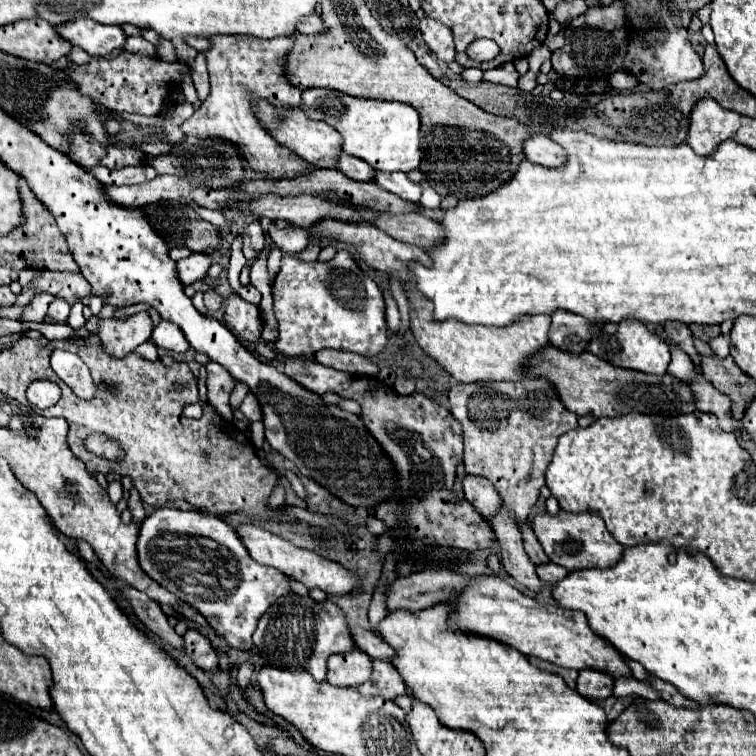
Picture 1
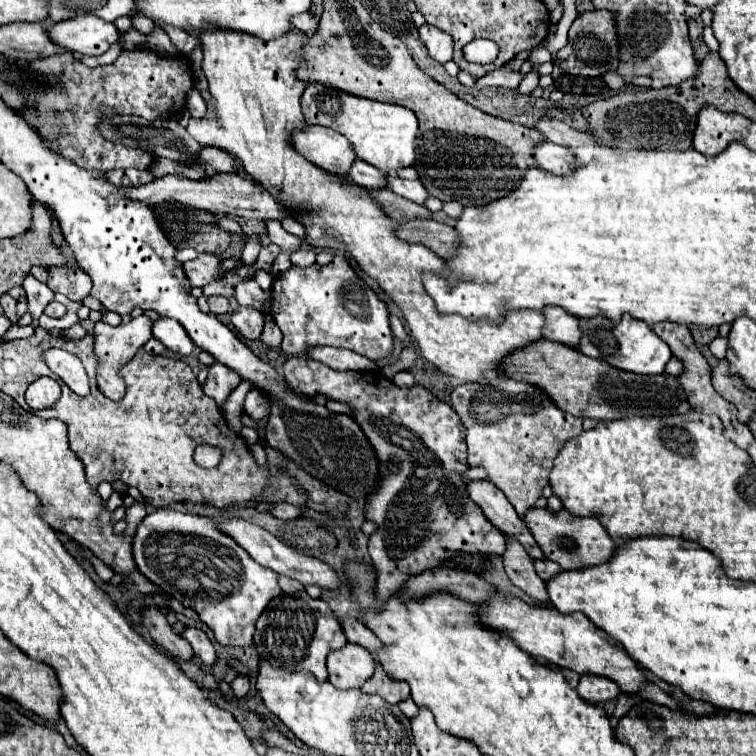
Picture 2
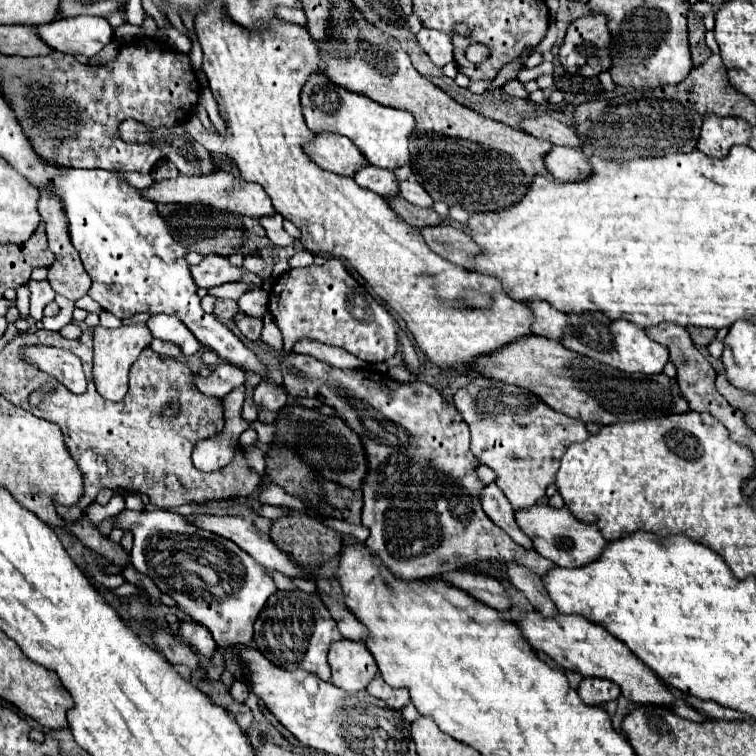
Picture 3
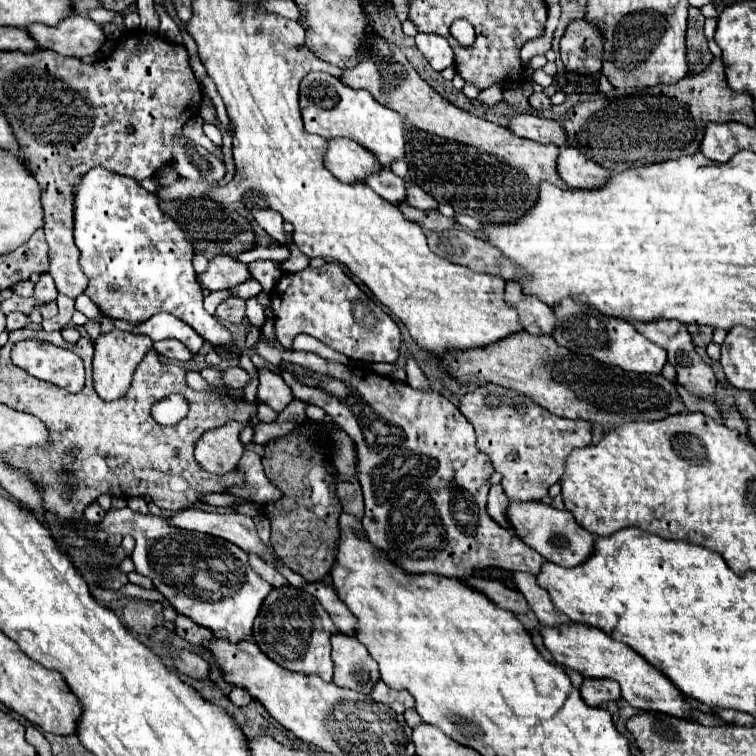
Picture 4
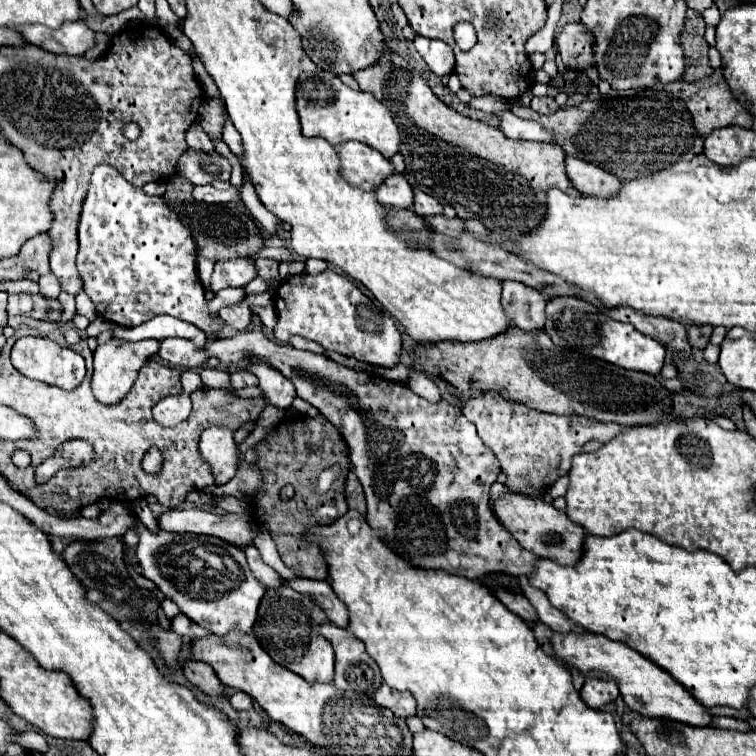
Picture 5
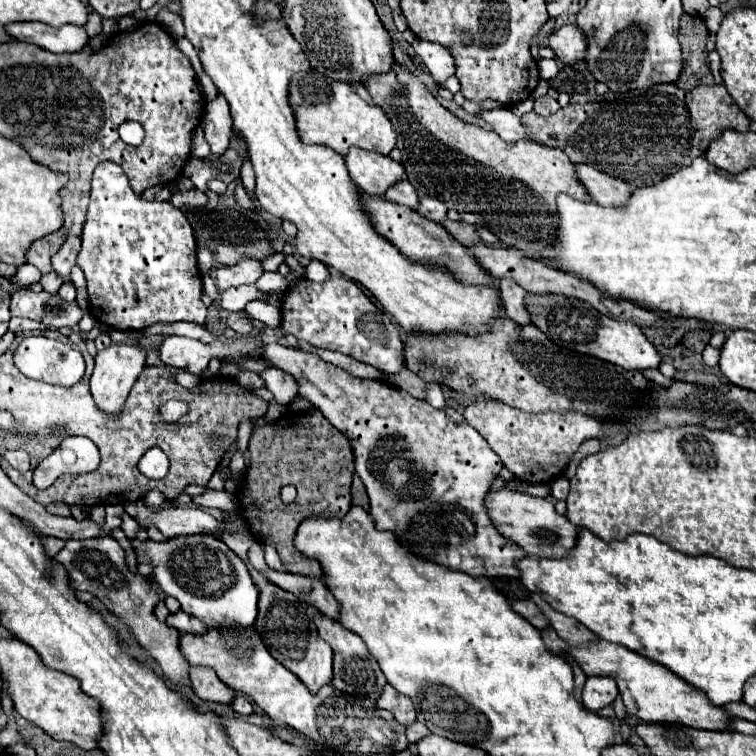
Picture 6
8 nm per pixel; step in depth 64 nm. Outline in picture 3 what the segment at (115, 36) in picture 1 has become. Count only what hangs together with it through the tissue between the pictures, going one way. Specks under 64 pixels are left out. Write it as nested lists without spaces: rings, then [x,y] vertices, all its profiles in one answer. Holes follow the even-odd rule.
[[[74,16],[38,26],[38,36],[58,52],[90,58],[112,40],[114,30],[104,18]]]

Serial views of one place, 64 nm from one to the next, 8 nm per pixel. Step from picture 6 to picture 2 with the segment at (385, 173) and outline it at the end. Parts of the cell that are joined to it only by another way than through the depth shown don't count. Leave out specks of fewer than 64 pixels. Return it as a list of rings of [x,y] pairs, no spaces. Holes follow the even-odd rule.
[[[304,124],[302,128],[292,130],[290,140],[296,152],[330,174],[346,176],[348,168],[356,160],[346,136],[324,126]]]

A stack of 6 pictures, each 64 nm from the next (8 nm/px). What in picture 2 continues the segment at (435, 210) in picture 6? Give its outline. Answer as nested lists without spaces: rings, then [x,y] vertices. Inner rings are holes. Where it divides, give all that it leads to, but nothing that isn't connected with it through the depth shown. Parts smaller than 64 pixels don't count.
[[[388,176],[388,182],[386,182],[386,186],[394,192],[394,194],[398,194],[398,196],[402,196],[402,198],[406,198],[406,200],[412,200],[412,202],[416,202],[416,204],[424,204],[424,200],[428,198],[428,192],[426,192],[426,188],[416,180],[416,182],[412,182],[412,180],[404,180],[404,178],[394,178],[394,176]]]

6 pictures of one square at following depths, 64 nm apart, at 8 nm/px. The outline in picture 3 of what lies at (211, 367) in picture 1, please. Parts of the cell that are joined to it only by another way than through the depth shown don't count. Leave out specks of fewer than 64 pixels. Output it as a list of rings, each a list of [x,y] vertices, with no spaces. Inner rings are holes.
[[[218,364],[212,368],[210,376],[208,378],[200,378],[200,376],[194,376],[194,384],[196,388],[206,394],[206,396],[214,396],[214,398],[224,398],[226,394],[230,394],[234,388],[242,386],[246,382],[246,374],[232,366],[232,364]]]

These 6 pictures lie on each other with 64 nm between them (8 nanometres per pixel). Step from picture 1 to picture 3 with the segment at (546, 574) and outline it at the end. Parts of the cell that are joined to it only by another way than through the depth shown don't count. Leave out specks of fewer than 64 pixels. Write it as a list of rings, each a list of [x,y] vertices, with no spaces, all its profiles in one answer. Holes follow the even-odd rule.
[[[288,354],[288,374],[284,372],[284,388],[290,396],[318,396],[324,404],[338,410],[338,416],[354,428],[366,448],[370,472],[364,480],[364,508],[362,524],[370,528],[366,548],[382,560],[382,564],[400,580],[424,580],[434,574],[456,570],[474,560],[518,560],[532,568],[538,576],[548,574],[554,564],[538,552],[528,552],[518,546],[506,532],[502,532],[482,510],[478,494],[482,482],[476,478],[474,468],[478,460],[470,452],[470,428],[462,420],[454,404],[448,404],[438,390],[424,382],[400,384],[388,374],[374,368],[362,370],[338,370],[306,354]]]

